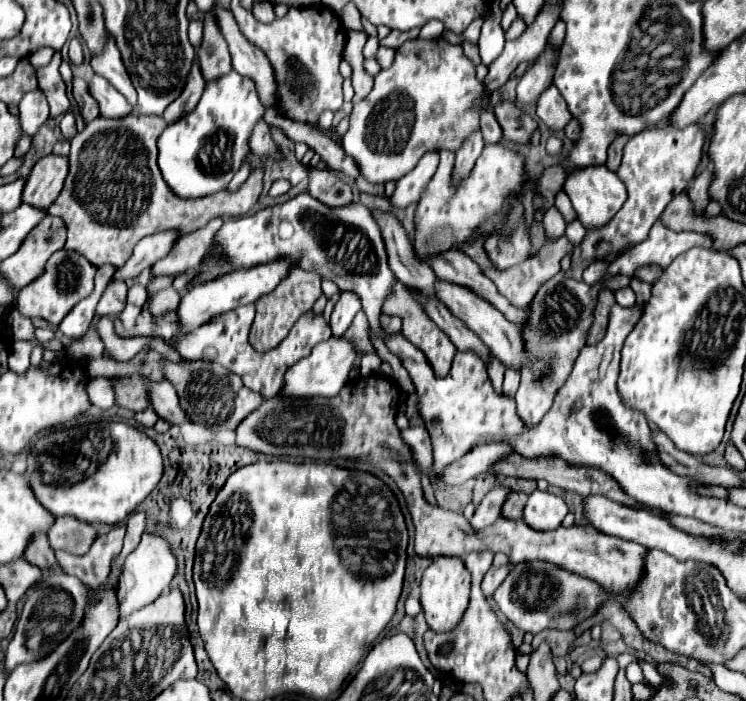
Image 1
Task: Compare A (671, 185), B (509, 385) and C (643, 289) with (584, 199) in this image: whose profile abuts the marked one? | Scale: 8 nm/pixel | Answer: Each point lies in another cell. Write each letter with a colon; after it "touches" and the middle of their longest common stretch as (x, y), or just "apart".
A: touches (621, 205)
B: apart
C: apart

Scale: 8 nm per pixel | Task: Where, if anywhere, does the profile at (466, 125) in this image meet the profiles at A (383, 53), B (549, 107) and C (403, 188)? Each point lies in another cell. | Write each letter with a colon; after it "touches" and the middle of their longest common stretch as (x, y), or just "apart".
A: touches (391, 63)
B: apart
C: touches (417, 163)

